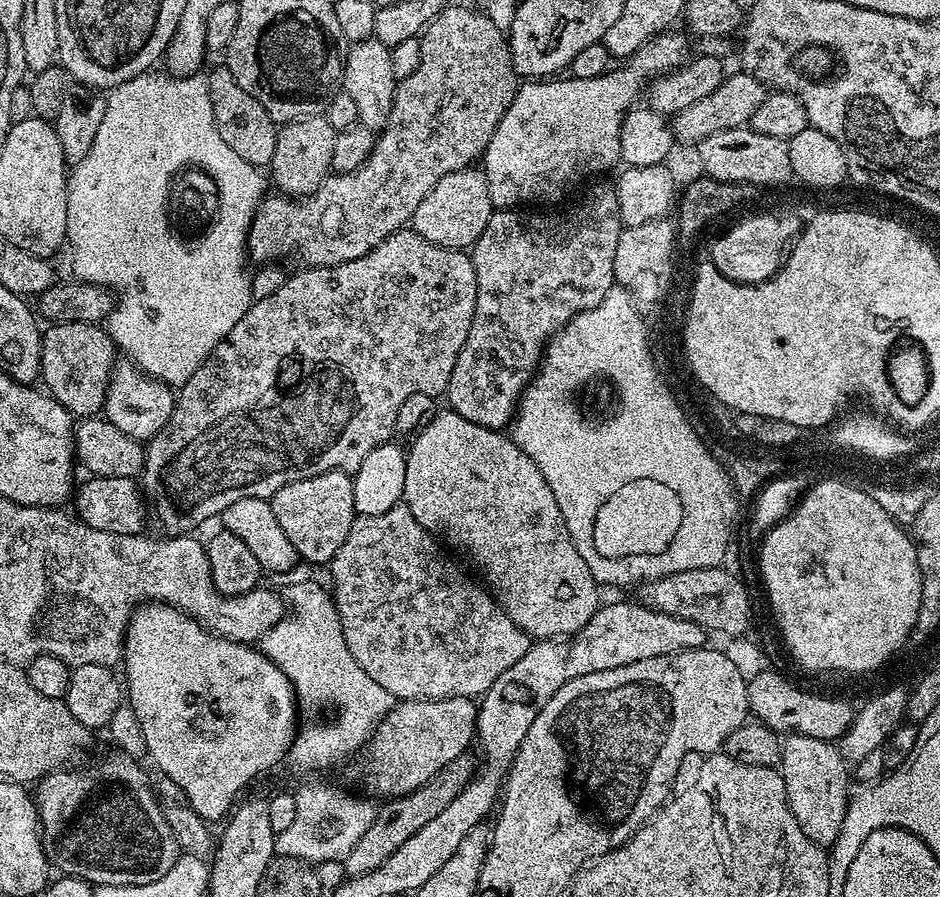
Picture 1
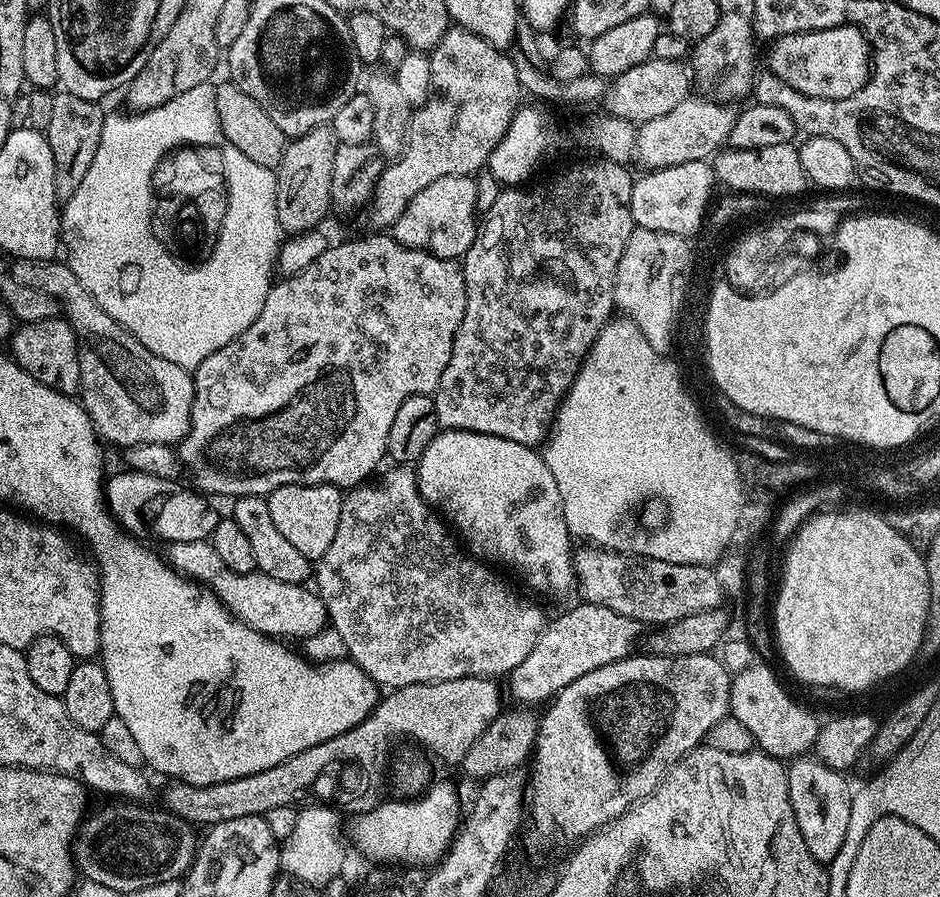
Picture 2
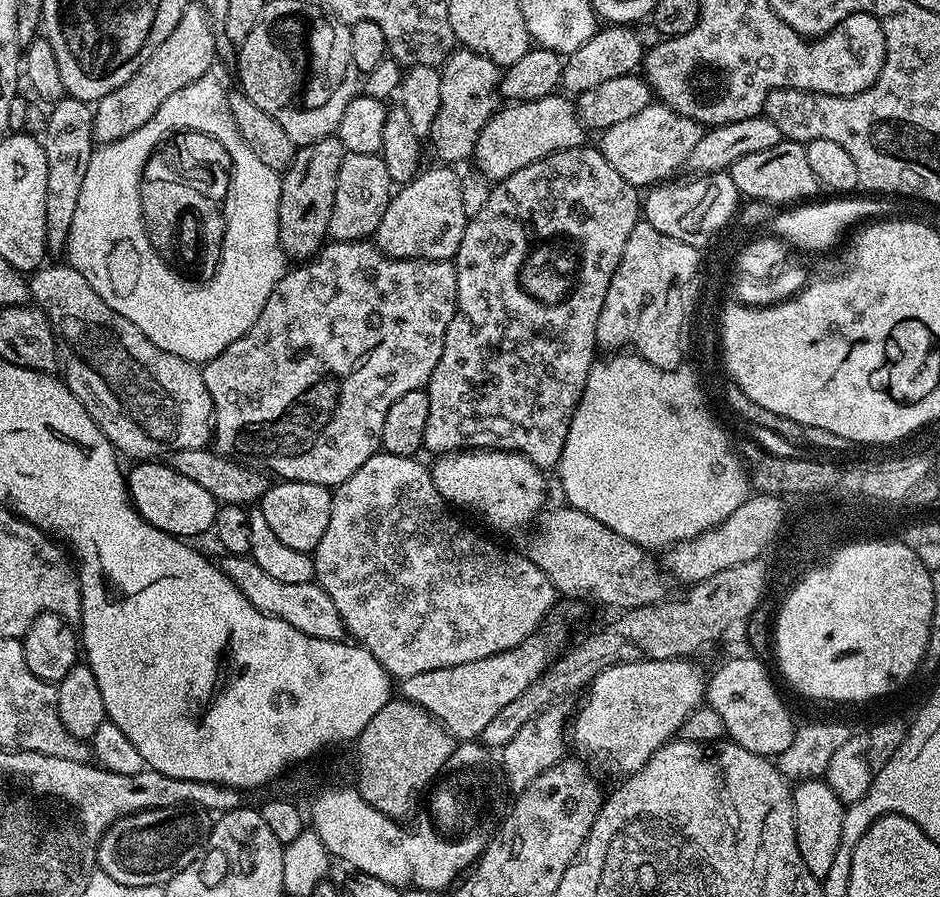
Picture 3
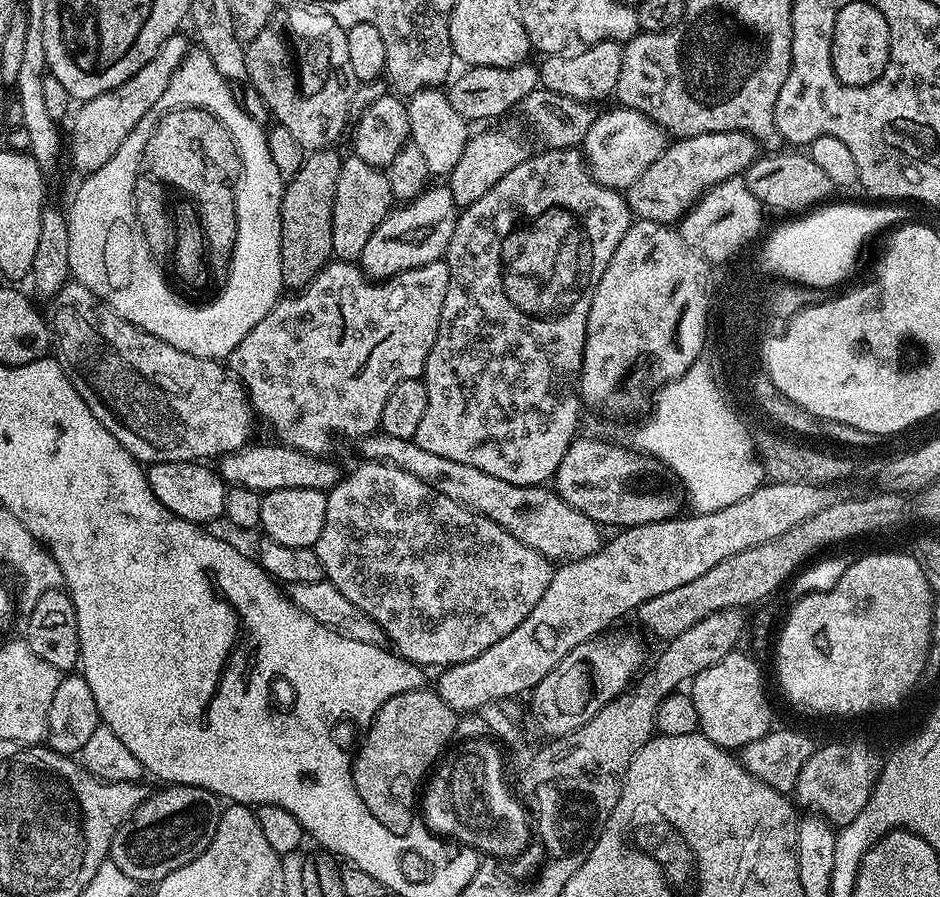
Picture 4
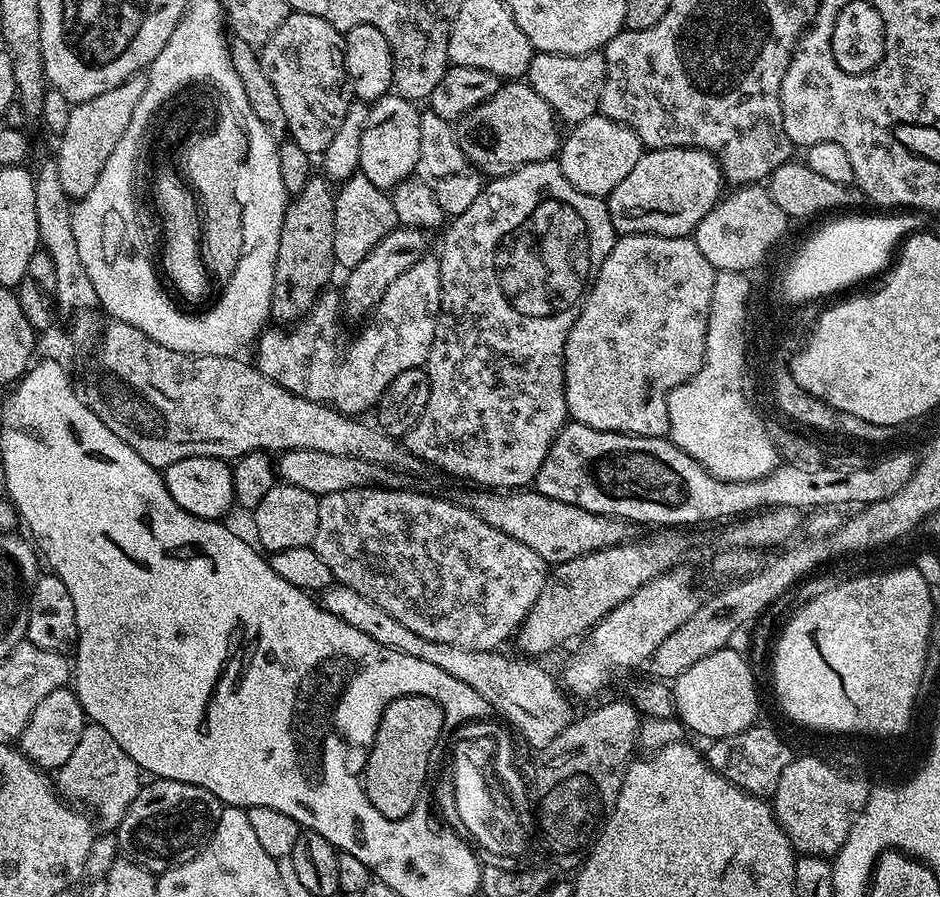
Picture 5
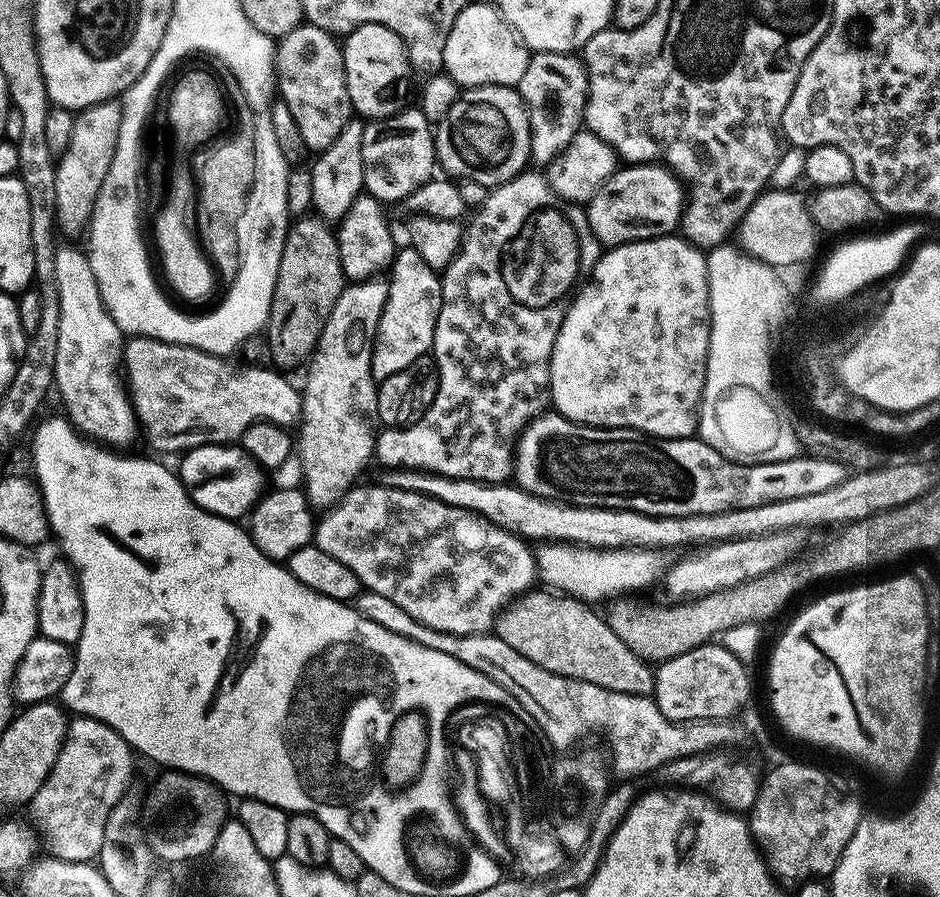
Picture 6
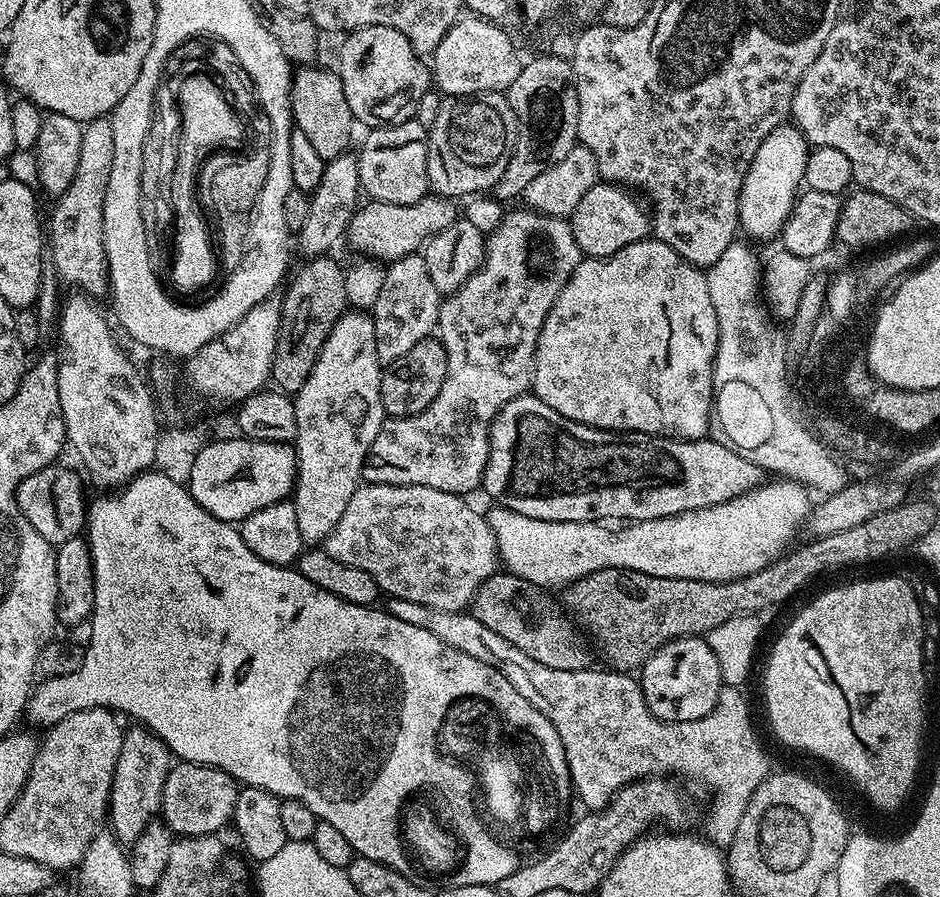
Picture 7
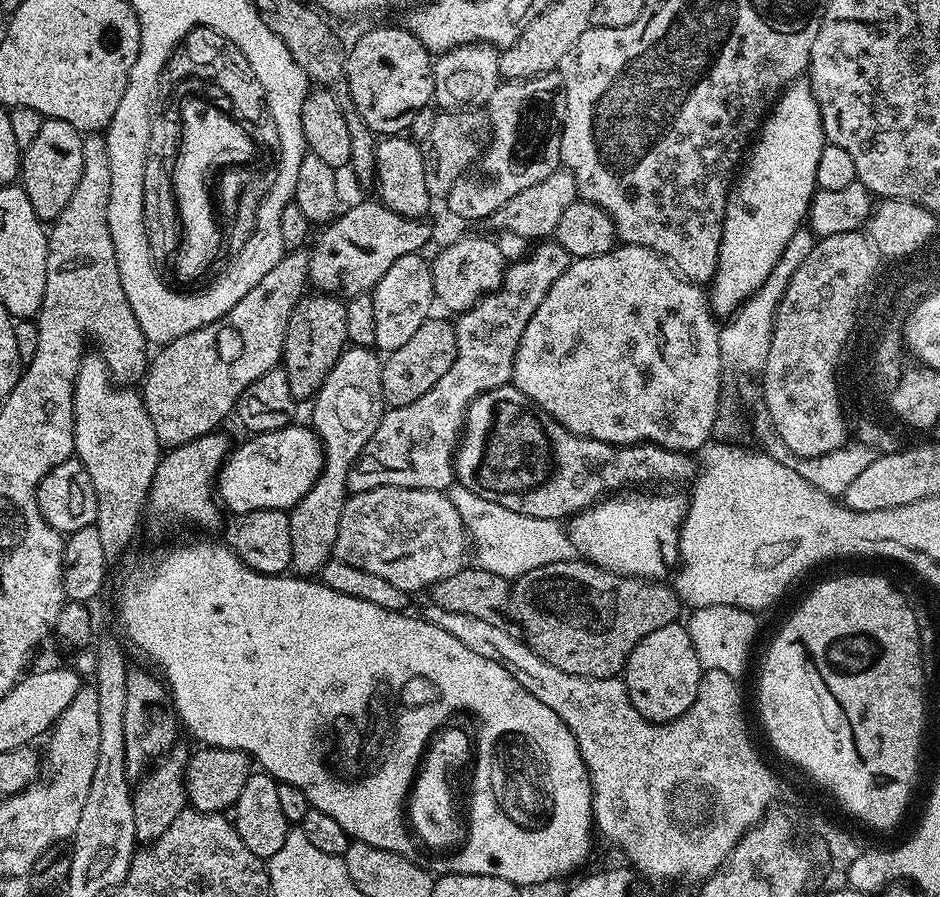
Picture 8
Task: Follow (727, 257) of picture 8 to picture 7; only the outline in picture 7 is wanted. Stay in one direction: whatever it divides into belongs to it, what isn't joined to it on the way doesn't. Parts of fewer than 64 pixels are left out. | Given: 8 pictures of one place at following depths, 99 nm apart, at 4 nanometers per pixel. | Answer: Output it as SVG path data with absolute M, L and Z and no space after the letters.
M795 123L779 124L758 146L748 172L742 182L742 190L738 198L739 231L744 232L749 241L772 240L781 235L788 215L796 205L796 198L804 184L806 158L810 145L805 136L800 133Z

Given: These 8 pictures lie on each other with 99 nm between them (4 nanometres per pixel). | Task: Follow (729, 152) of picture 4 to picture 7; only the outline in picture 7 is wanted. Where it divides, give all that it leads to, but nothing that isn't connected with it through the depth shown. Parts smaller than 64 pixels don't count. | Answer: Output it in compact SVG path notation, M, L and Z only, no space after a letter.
M597 182L593 188L586 190L582 202L578 202L570 217L574 242L578 242L585 257L609 256L649 235L649 209L631 195L635 196L627 187L607 182Z

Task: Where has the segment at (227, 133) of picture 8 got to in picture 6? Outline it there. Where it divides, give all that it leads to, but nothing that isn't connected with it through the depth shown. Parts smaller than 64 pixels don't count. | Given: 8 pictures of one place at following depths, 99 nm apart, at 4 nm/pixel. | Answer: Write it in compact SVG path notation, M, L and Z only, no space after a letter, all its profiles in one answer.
M196 68L188 72L172 88L172 97L168 100L168 124L172 127L172 160L170 156L170 175L166 180L168 201L156 220L156 248L160 251L160 264L164 267L164 276L168 279L167 287L177 292L184 300L208 300L218 288L218 277L204 249L198 243L196 231L196 182L192 175L193 165L188 155L205 147L220 128L224 120L224 96L220 93L220 84L208 72Z

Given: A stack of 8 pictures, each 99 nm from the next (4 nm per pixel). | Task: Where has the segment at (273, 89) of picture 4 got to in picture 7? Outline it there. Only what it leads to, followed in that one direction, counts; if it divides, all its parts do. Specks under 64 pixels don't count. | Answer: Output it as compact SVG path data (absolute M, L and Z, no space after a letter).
M300 66L292 73L292 119L295 131L306 134L318 158L327 162L349 151L354 121L339 75L333 69L316 67Z

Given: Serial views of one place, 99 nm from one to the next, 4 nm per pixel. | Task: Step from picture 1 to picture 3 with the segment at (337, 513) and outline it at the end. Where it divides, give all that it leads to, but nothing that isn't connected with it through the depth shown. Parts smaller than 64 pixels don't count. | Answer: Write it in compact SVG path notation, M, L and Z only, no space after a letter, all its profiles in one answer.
M280 480L264 491L264 497L258 502L258 510L262 518L266 518L270 530L274 530L274 538L278 538L278 542L286 542L286 546L293 550L312 554L318 542L322 542L322 534L326 534L326 526L330 526L332 493L333 489L326 484Z

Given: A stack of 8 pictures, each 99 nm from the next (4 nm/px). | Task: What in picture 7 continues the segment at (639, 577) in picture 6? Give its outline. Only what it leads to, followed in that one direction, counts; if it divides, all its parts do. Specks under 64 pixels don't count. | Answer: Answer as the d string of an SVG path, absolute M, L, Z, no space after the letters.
M769 479L767 482L761 482L756 485L756 487L751 488L749 492L746 494L742 494L738 498L734 498L733 500L727 500L726 502L722 502L721 504L715 504L714 506L710 506L709 508L695 508L694 510L690 510L689 512L684 512L680 516L667 516L666 518L658 518L657 520L642 520L639 522L632 522L629 523L627 526L620 526L617 532L608 533L603 523L594 521L594 520L587 520L586 522L550 522L549 520L539 520L538 518L526 518L526 514L518 514L514 510L510 510L509 508L502 508L499 506L492 506L492 509L487 509L486 512L486 519L488 521L488 525L490 526L490 530L494 534L494 538L496 539L496 545L498 546L498 550L500 551L500 563L503 565L505 569L509 572L513 572L515 576L518 578L526 578L526 582L530 582L531 584L536 584L540 588L545 590L552 590L552 587L555 584L560 584L559 586L567 586L575 582L575 580L581 580L582 578L586 578L590 574L594 574L598 570L602 570L603 568L629 568L630 570L634 570L635 572L640 572L643 576L653 576L654 578L686 578L687 580L701 580L702 582L714 582L715 584L726 584L731 580L741 580L742 578L746 578L765 568L767 564L773 564L775 560L779 560L781 556L784 555L785 552L789 551L793 547L794 541L792 539L796 536L796 531L803 529L805 527L806 521L808 519L808 514L810 511L810 499L808 500L808 492L806 489L803 488L800 484L795 484L792 480L772 480Z

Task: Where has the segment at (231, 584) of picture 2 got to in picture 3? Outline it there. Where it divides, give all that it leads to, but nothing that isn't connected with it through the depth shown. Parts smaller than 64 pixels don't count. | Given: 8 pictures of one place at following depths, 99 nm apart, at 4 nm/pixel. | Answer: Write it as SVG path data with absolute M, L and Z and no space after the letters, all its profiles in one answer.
M225 555L223 559L219 561L222 571L234 582L234 586L238 586L238 590L242 590L242 594L246 594L246 598L258 611L282 618L282 622L290 622L294 630L302 630L302 634L310 634L314 638L345 639L342 618L334 607L334 602L330 602L330 594L326 594L326 590L322 590L319 584L278 582L275 578L270 578L270 574L266 574L266 570L262 570L262 566L258 566L258 562L248 556Z

